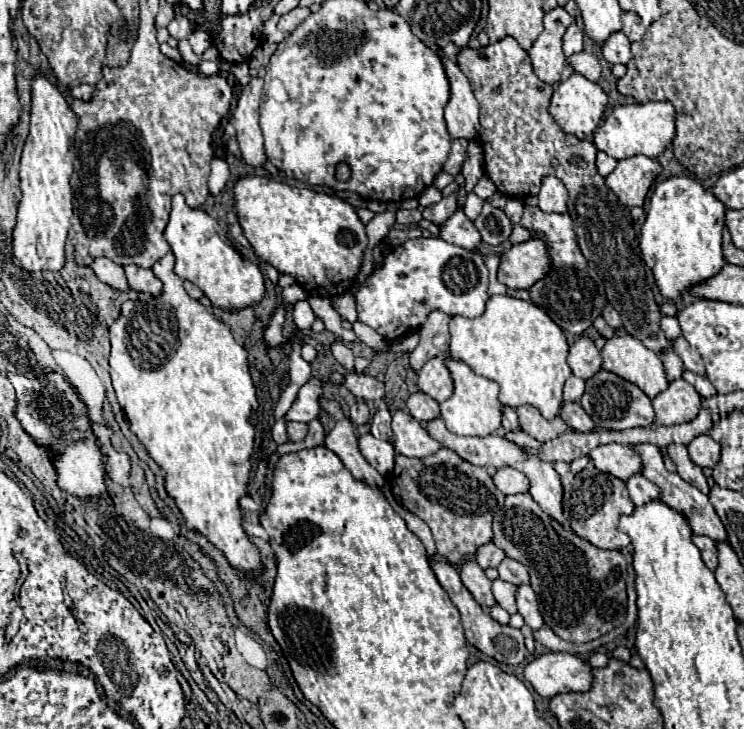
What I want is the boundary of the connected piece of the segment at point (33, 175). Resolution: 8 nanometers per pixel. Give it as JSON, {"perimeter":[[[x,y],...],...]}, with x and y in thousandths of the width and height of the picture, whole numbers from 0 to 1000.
{"perimeter":[[[48,102],[43,110],[40,184],[35,189],[27,222],[30,274],[24,283],[24,302],[16,329],[19,357],[38,373],[75,373],[86,365],[86,332],[97,310],[94,299],[99,291],[94,241],[99,236],[97,200],[102,173],[102,156],[91,145],[81,121],[59,102]]]}

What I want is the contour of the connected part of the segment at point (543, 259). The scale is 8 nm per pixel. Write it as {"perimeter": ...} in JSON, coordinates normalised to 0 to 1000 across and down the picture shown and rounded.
{"perimeter":[[[710,329],[672,348],[669,384],[691,398],[712,395],[737,373],[737,365],[737,337],[728,329]]]}

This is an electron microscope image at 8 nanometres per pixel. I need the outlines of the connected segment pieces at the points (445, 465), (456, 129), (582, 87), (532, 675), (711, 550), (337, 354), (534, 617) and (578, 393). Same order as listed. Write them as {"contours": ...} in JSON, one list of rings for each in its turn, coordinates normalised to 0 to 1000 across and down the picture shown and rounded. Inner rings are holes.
{"contours":[[[[591,615],[586,623],[573,626],[573,628],[546,628],[546,626],[532,626],[532,639],[524,650],[524,667],[535,686],[554,700],[562,711],[567,711],[583,735],[586,754],[599,763],[608,774],[618,774],[626,768],[626,763],[637,763],[640,754],[661,741],[661,705],[675,697],[677,691],[677,678],[667,669],[661,661],[661,653],[656,650],[653,642],[634,639],[632,634],[621,631],[610,617]]],[[[583,66],[594,80],[597,99],[605,110],[605,137],[597,148],[597,162],[602,170],[605,189],[640,192],[642,187],[642,140],[634,129],[629,107],[621,102],[613,85],[608,85],[594,66]]],[[[769,102],[763,110],[753,112],[753,118],[745,123],[745,132],[739,137],[739,156],[758,181],[772,184],[774,189],[793,189],[796,181],[806,173],[815,145],[817,145],[817,132],[806,115],[793,112],[782,102]]],[[[737,894],[715,903],[704,916],[704,930],[734,957],[753,949],[785,949],[793,944],[793,914],[763,894]]],[[[930,735],[930,743],[938,749],[946,774],[954,782],[960,782],[962,779],[962,746],[960,746],[960,741],[952,735]]],[[[449,469],[449,472],[444,475],[444,480],[446,480],[449,491],[452,491],[468,510],[476,510],[476,486],[473,486],[473,480],[470,480],[462,469]]],[[[696,801],[694,804],[694,826],[696,826],[696,840],[702,842],[704,853],[715,861],[715,864],[723,864],[731,850],[723,840],[723,829],[720,829],[720,818],[718,818],[718,809],[712,807],[712,801]]],[[[766,516],[758,529],[758,551],[780,551],[782,540],[785,540],[785,521]]]]}

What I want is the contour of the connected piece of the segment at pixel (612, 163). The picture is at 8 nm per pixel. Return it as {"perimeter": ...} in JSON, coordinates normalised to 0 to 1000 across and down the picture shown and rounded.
{"perimeter":[[[804,209],[804,219],[801,219],[801,228],[804,228],[804,236],[806,236],[806,241],[817,241],[817,239],[823,239],[823,233],[828,230],[828,219],[823,217],[823,214],[817,214],[817,211],[812,211],[812,209]]]}

